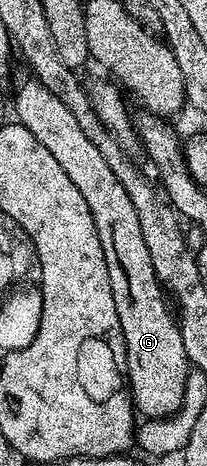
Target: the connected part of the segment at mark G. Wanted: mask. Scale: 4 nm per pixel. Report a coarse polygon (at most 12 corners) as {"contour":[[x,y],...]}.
{"contour":[[39,81],[17,121],[86,198],[135,411],[175,415],[190,371],[138,210]]}

